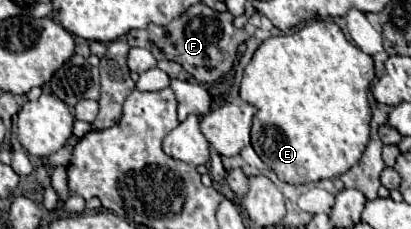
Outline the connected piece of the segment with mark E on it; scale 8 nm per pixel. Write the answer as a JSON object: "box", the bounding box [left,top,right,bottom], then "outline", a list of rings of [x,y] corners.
{"box":[240,19,374,185],"outline":[[[316,19],[310,25],[302,27],[300,31],[292,33],[292,35],[280,35],[280,37],[266,39],[258,47],[258,51],[254,53],[252,61],[246,65],[244,77],[242,77],[242,83],[240,83],[240,97],[244,101],[248,101],[248,103],[258,107],[258,111],[254,115],[254,121],[252,121],[252,147],[254,147],[254,151],[278,175],[280,181],[286,181],[286,183],[292,183],[292,185],[316,183],[320,179],[332,179],[332,177],[338,177],[338,175],[346,173],[350,167],[354,167],[360,161],[366,145],[370,143],[370,119],[372,119],[372,111],[370,111],[366,95],[368,95],[372,79],[374,79],[374,61],[372,61],[372,57],[362,53],[362,49],[358,49],[356,45],[352,45],[344,37],[342,29],[332,19]]]}

